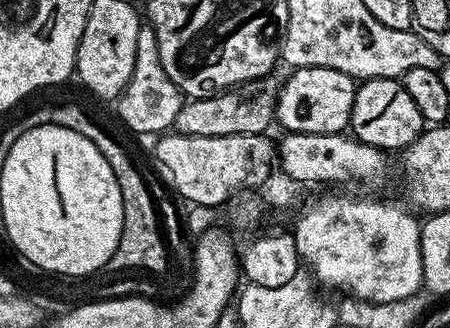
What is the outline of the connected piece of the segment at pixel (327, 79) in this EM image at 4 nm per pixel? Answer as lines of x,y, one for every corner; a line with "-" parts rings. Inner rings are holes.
302,66
283,79
275,121
281,122
285,131
293,134
338,134
349,129
354,108
357,79
334,68

